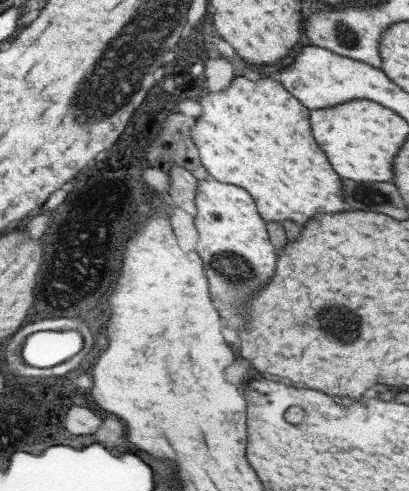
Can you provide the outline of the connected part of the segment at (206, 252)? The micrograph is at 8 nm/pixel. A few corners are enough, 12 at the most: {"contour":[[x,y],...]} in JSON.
{"contour":[[198,180],[197,253],[228,328],[274,276],[276,252],[247,190]]}

